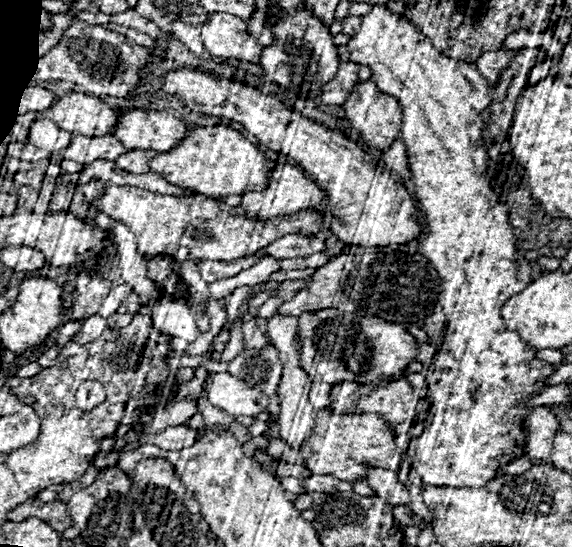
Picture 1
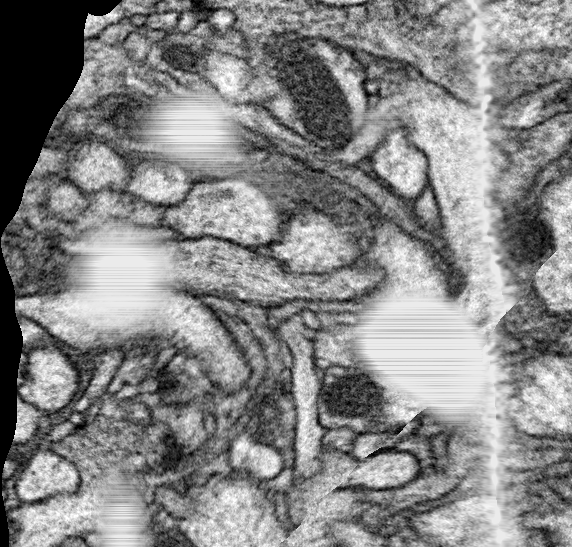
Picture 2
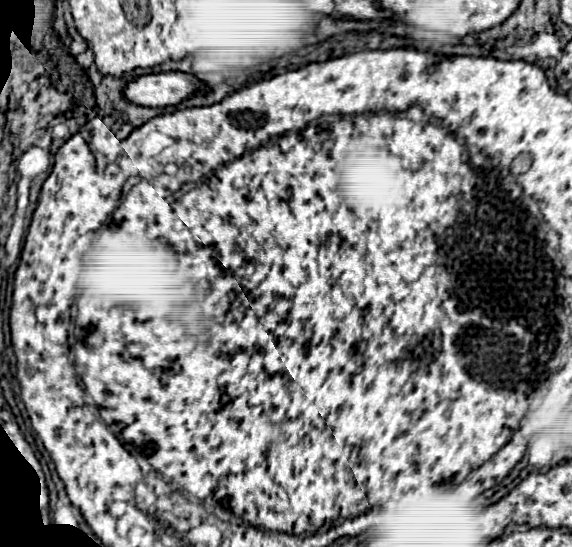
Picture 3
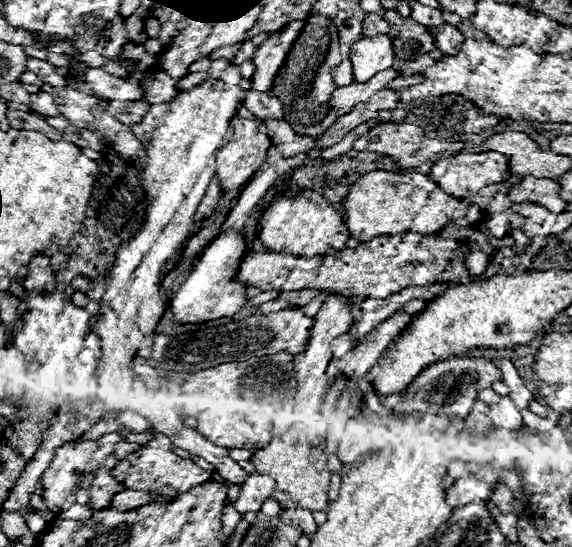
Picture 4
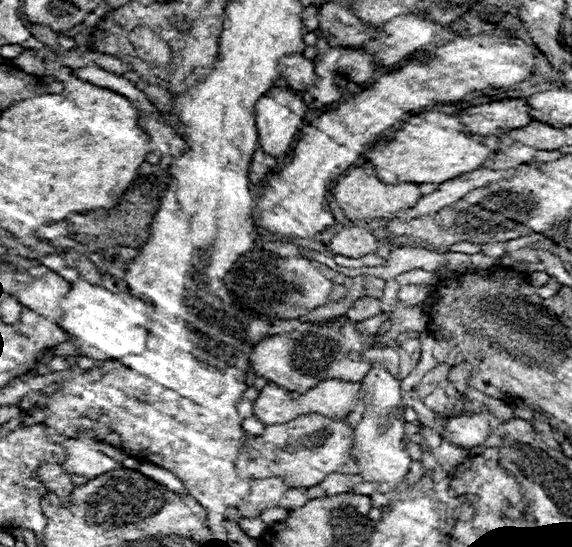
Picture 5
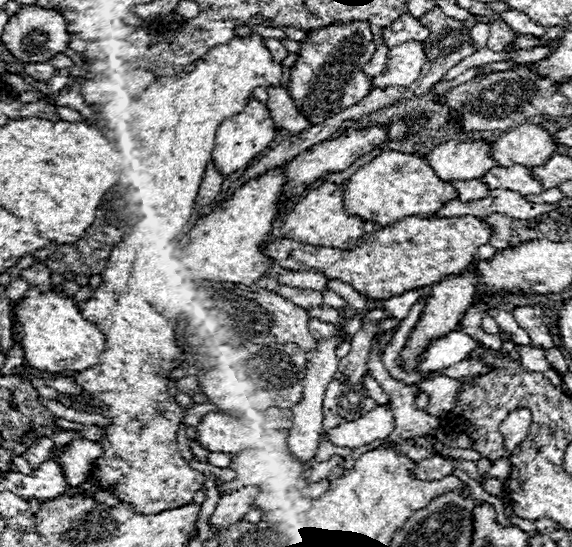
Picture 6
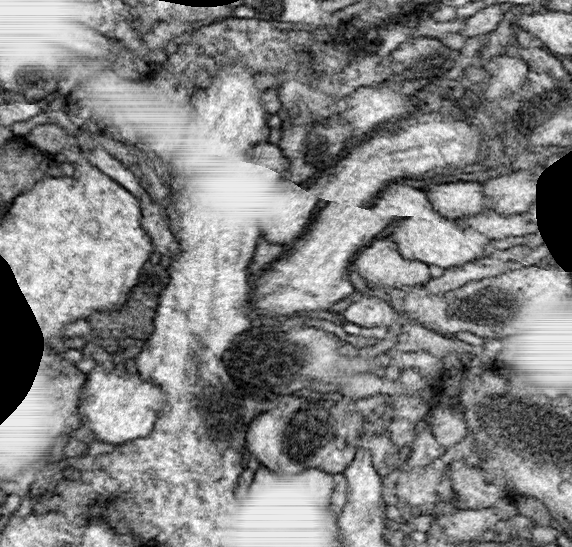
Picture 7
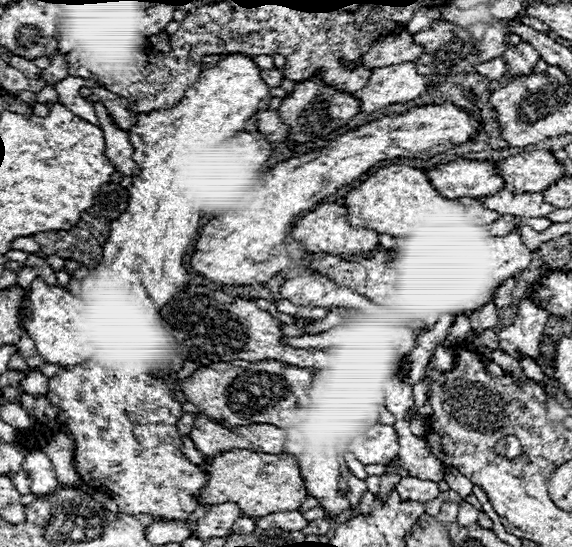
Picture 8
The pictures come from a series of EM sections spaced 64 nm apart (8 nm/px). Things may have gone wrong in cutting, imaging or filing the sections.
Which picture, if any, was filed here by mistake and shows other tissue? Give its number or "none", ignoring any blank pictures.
3

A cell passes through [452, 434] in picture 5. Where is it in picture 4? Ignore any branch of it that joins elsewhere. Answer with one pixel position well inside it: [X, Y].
[463, 492]

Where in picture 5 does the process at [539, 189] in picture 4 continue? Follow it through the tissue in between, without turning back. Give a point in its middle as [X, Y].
[540, 137]

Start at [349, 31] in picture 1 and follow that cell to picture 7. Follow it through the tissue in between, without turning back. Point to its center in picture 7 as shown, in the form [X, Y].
[270, 98]

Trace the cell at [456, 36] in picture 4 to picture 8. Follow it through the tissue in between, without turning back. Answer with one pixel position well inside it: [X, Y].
[521, 59]

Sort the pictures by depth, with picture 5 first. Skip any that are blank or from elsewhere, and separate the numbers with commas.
5, 7, 8, 1, 6, 2, 4

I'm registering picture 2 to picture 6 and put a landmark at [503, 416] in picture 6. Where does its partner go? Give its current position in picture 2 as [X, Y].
[138, 449]

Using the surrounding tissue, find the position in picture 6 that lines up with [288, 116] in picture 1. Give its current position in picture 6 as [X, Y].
[330, 141]

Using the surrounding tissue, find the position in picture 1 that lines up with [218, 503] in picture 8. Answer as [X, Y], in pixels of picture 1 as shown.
[395, 472]

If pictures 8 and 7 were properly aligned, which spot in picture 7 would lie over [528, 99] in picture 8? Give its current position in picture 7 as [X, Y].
[514, 113]

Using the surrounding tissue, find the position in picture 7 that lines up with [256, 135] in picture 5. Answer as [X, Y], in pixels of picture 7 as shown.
[259, 232]

